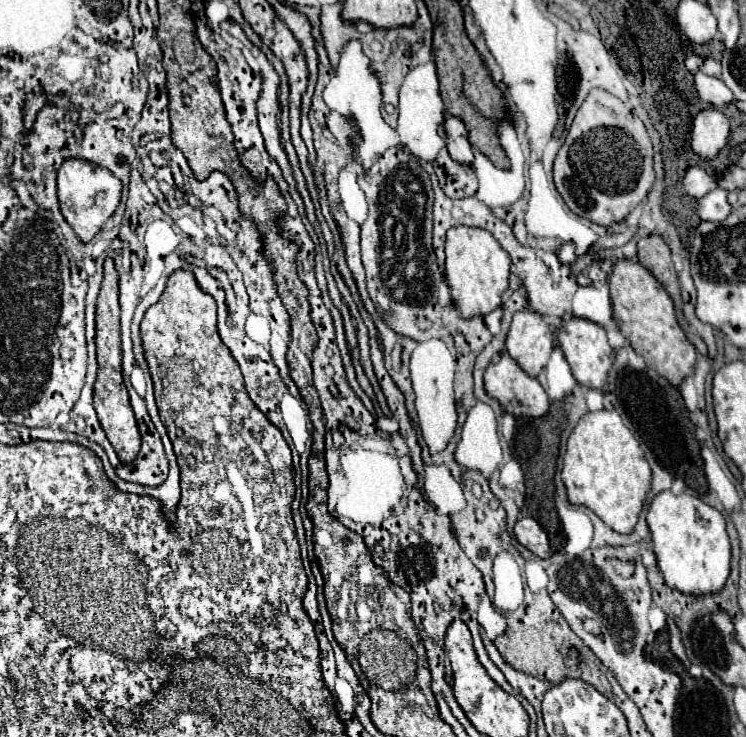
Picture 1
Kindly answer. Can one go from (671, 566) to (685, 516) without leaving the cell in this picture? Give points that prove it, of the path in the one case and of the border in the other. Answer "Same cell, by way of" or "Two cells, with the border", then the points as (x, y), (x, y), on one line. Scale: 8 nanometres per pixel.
Same cell, by way of (674, 541)

